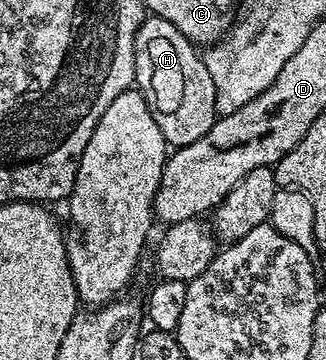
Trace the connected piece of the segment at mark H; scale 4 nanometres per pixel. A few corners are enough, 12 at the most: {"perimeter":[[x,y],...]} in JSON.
{"perimeter":[[168,19],[134,40],[134,85],[167,146],[214,126],[201,52]]}

